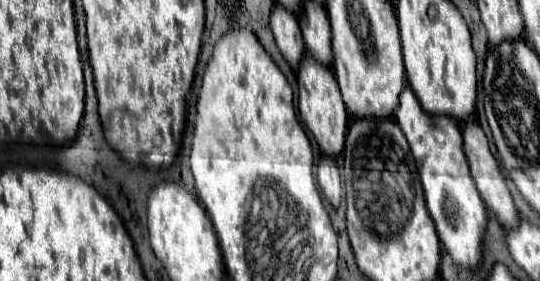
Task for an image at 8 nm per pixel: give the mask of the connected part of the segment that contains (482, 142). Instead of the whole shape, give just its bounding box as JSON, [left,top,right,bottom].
[462,118,518,226]

